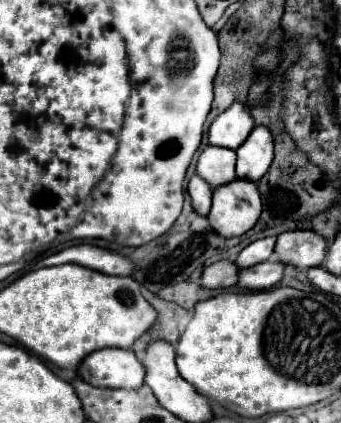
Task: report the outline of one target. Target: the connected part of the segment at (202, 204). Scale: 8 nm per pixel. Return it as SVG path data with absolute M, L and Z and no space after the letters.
M197 175L191 177L189 181L189 187L187 187L189 195L191 195L191 203L193 203L193 209L199 213L199 215L207 215L209 213L209 207L211 207L211 187Z

